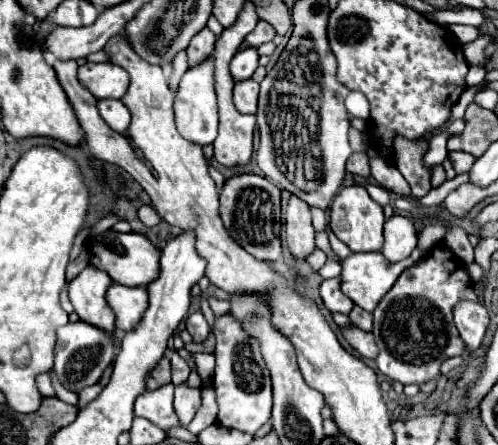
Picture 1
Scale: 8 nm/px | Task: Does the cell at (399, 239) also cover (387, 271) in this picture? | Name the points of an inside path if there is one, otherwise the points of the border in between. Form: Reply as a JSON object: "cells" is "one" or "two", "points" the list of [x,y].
{"cells":"two","points":[[381,251],[381,254],[383,254],[383,256],[385,256],[387,260],[390,260],[394,263],[401,263],[401,261],[408,258],[417,247]]}

